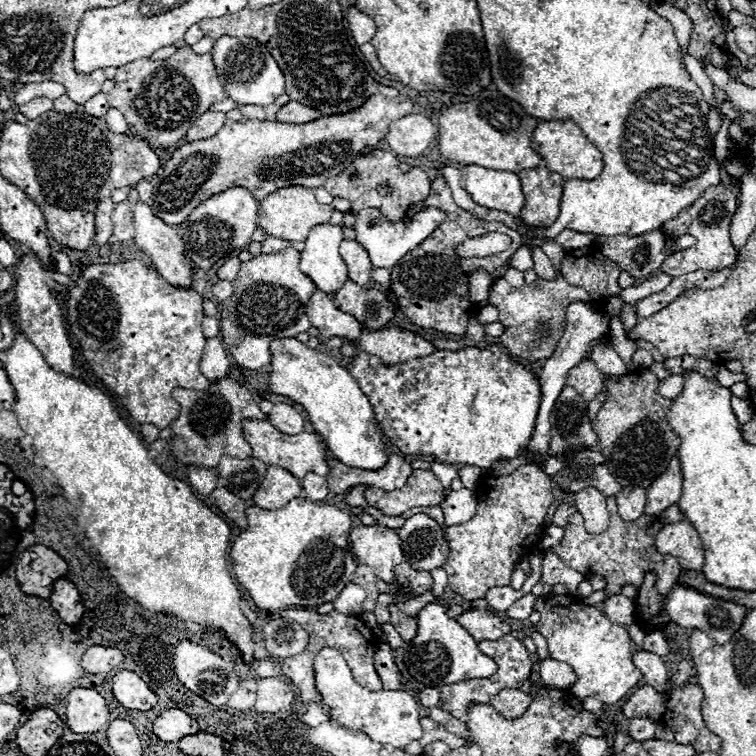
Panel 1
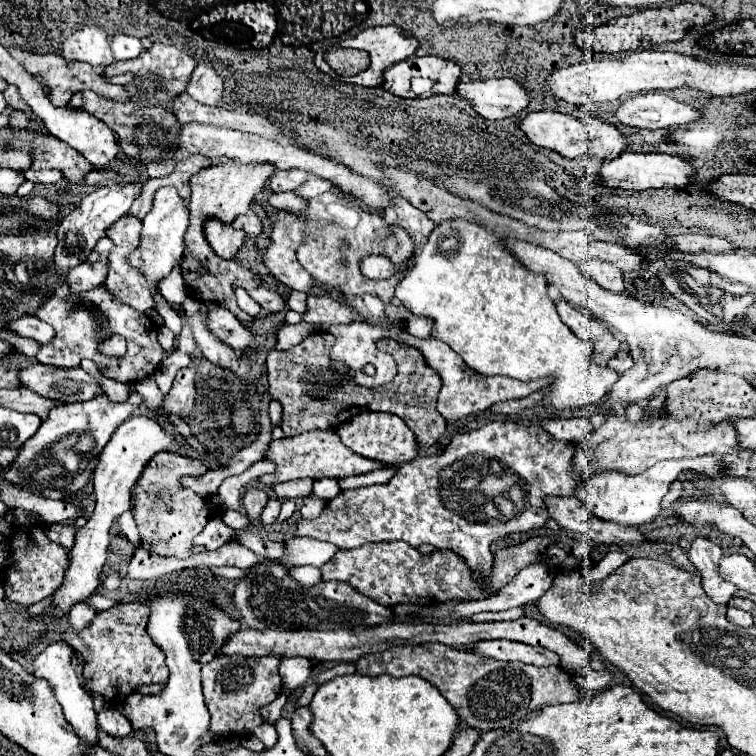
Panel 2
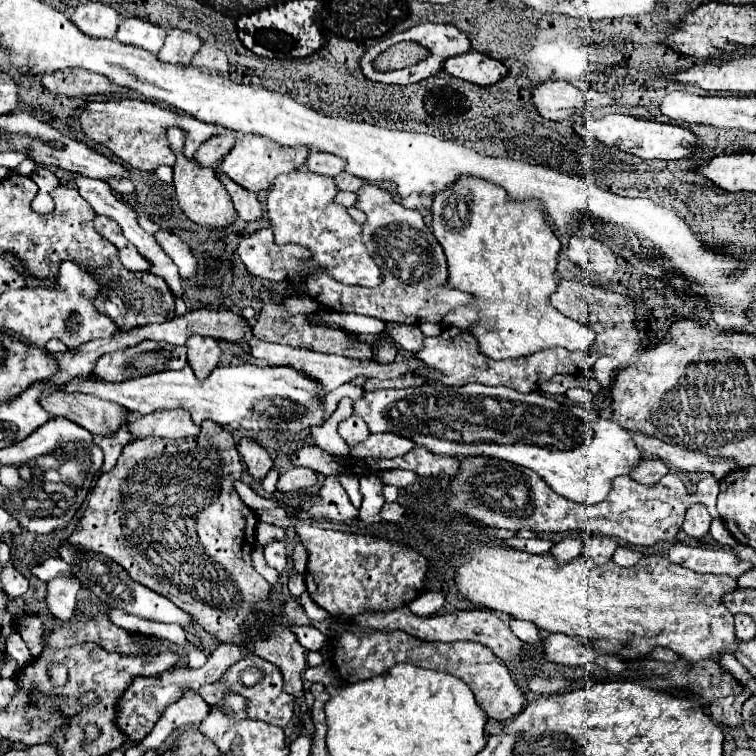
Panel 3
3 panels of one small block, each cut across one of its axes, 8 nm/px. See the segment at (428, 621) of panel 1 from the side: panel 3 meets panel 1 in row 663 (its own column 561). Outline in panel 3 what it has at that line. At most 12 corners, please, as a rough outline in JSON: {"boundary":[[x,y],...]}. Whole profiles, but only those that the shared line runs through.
{"boundary":[[374,390],[374,434],[530,468],[602,502],[642,452],[614,420],[540,392]]}

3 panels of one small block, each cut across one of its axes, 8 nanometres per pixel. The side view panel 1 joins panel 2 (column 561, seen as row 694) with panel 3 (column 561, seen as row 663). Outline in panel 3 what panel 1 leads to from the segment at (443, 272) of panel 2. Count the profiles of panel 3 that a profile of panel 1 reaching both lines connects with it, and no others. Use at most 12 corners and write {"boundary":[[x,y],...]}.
{"boundary":[[460,178],[434,196],[450,288],[504,360],[580,350],[548,302],[562,244],[540,200]]}

